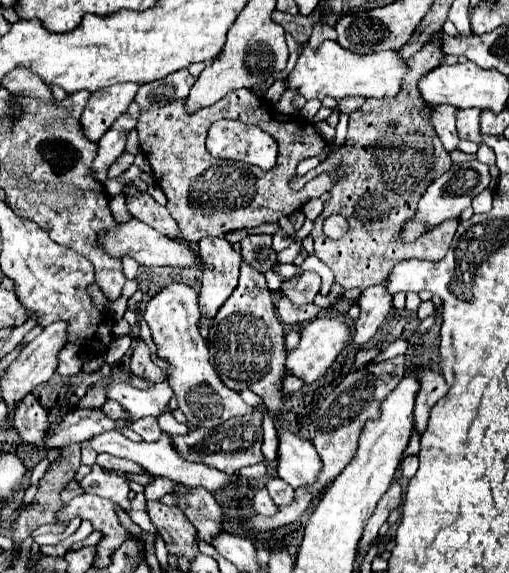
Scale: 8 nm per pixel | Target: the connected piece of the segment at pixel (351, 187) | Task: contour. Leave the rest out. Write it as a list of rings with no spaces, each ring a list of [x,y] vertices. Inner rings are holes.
[[[427,42],[417,54],[407,60],[407,74],[403,76],[401,90],[395,98],[371,100],[367,98],[359,112],[349,116],[349,130],[345,144],[321,162],[317,168],[307,172],[305,176],[295,176],[291,180],[293,190],[301,190],[311,178],[321,172],[335,172],[339,166],[347,170],[347,174],[333,182],[329,190],[329,200],[325,202],[325,212],[317,216],[313,222],[315,228],[311,236],[315,240],[313,254],[325,262],[337,278],[337,284],[345,290],[359,288],[361,292],[369,286],[383,284],[395,264],[405,258],[421,258],[421,260],[439,260],[447,254],[447,248],[457,230],[457,220],[441,224],[427,232],[427,236],[419,236],[419,240],[411,244],[395,244],[395,236],[399,236],[399,228],[415,214],[419,196],[427,190],[431,180],[439,178],[447,168],[451,168],[451,158],[445,152],[443,144],[439,144],[435,132],[427,128],[427,108],[429,104],[419,96],[417,80],[425,76],[431,68],[437,68],[443,60],[443,52],[439,50],[439,42]],[[395,120],[399,126],[391,128],[389,122]],[[331,214],[341,214],[349,222],[349,230],[339,240],[331,240],[323,234],[323,220]]]

